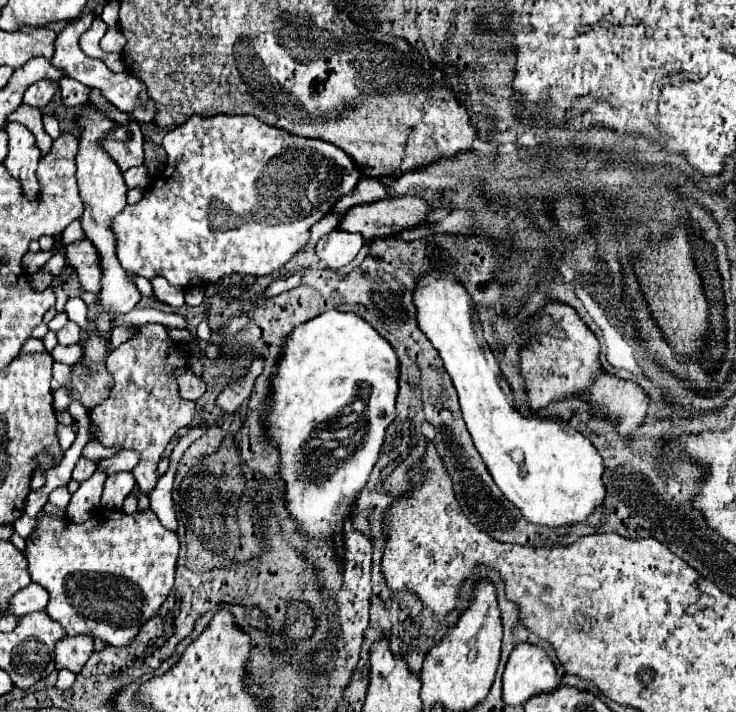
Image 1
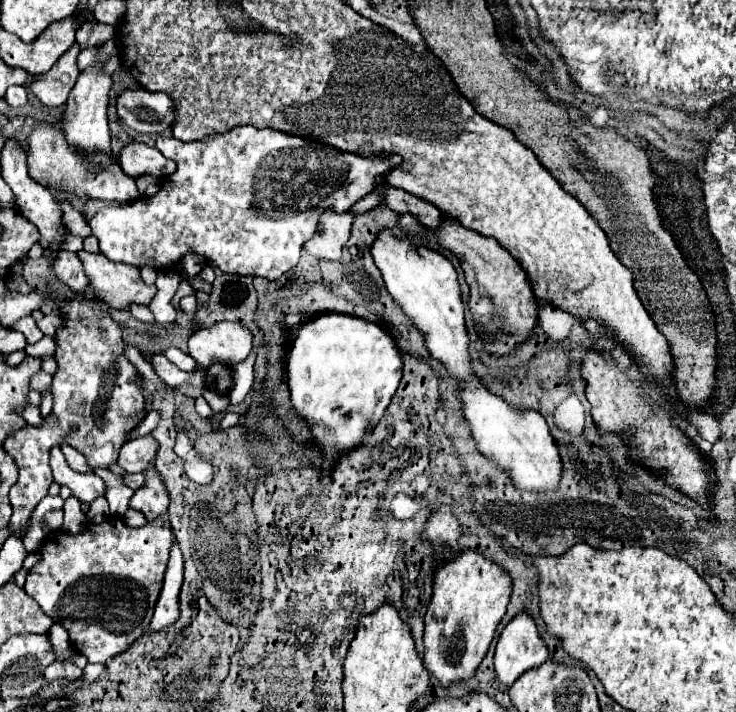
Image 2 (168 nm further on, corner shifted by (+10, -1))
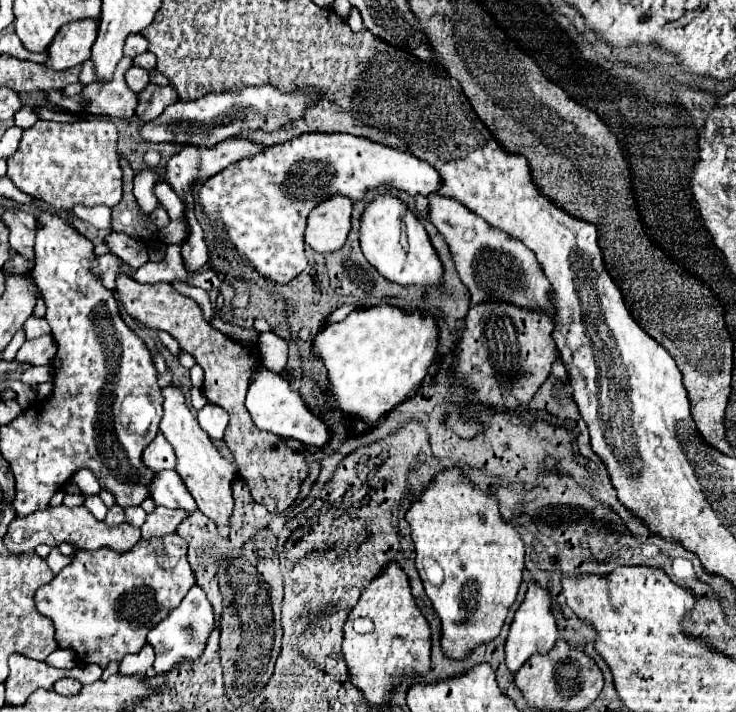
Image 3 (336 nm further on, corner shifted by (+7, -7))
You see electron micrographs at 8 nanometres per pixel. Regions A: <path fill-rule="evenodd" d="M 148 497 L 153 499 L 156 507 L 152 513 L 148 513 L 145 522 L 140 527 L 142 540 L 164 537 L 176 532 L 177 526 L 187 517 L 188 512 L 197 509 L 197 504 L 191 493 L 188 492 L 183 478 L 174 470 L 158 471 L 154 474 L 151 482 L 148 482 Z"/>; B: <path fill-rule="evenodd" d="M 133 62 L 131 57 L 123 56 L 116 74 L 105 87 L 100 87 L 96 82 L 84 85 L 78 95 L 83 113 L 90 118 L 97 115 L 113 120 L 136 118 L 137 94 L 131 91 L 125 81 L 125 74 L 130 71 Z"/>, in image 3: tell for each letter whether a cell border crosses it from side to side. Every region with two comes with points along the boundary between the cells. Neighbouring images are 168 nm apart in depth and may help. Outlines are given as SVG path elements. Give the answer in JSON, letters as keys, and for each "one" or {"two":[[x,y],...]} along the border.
{"A":{"two":[[156,506],[180,507],[188,511]]},"B":"one"}

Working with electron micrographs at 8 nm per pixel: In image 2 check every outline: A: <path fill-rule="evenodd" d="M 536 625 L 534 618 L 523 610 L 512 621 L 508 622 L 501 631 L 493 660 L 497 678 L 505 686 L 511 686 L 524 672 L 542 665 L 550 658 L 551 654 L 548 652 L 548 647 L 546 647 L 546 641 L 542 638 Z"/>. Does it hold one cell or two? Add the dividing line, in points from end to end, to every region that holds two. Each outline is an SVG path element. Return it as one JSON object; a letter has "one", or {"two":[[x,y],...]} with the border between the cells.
{"A":"one"}

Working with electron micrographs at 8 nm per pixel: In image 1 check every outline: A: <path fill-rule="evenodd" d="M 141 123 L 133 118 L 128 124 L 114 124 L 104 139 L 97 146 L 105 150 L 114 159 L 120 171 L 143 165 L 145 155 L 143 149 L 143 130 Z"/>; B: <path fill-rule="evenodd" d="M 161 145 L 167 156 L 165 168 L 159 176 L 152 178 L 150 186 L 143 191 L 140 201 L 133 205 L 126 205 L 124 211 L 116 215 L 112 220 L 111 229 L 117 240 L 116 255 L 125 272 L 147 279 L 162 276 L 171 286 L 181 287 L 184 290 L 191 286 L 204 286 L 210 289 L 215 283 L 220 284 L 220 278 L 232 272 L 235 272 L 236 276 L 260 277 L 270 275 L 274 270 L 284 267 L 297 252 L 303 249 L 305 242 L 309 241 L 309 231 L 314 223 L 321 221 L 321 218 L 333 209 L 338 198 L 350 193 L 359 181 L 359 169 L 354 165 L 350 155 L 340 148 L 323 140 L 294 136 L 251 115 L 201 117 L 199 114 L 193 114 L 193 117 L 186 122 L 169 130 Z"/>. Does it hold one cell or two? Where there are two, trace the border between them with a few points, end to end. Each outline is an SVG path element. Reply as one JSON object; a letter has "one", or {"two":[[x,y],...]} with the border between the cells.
{"A":"one","B":"one"}

